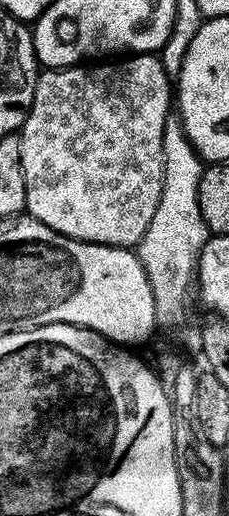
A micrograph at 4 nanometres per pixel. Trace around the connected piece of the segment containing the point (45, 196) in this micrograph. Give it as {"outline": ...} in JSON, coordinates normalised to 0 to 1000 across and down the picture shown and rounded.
{"outline":[[[594,103],[537,109],[528,114],[463,114],[441,122],[345,122],[306,126],[293,134],[188,132],[166,145],[157,176],[140,192],[140,207],[100,238],[87,264],[87,316],[105,331],[114,357],[109,411],[153,421],[175,432],[227,440],[284,459],[336,467],[397,467],[424,475],[507,475],[520,479],[585,479],[620,465],[629,448],[646,448],[646,432],[664,432],[664,417],[681,417],[681,401],[707,376],[716,347],[716,246],[734,223],[751,215],[751,149],[716,138],[703,109],[668,103]]]}

